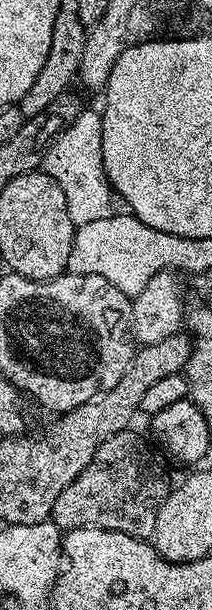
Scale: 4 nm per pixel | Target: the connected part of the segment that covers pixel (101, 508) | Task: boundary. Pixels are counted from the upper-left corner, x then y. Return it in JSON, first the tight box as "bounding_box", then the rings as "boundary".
{"bounding_box":[51,431,171,540],"boundary":[[[120,431],[107,437],[107,441],[99,445],[87,469],[83,469],[83,473],[79,473],[63,493],[59,493],[51,522],[60,531],[94,527],[127,533],[136,539],[152,540],[155,521],[165,496],[171,490],[171,483],[165,480],[165,467],[149,448],[148,441],[136,435],[135,431]]]}

